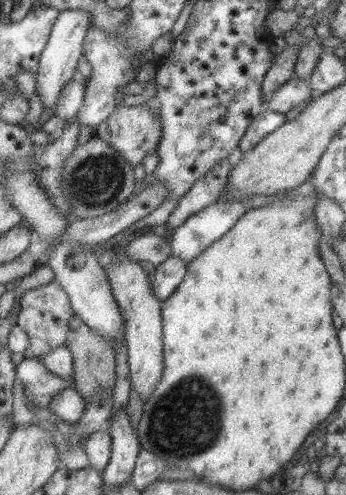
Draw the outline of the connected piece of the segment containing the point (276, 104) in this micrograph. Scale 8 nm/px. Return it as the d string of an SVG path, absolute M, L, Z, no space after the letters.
M290 78L274 91L264 108L284 114L292 107L304 103L310 95L311 89L307 80Z

